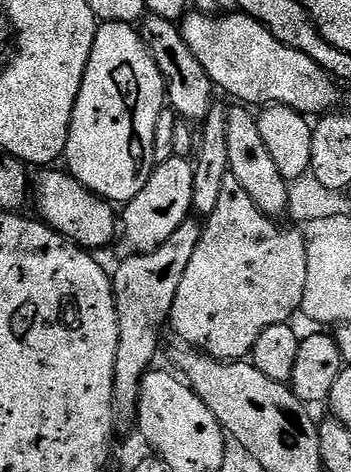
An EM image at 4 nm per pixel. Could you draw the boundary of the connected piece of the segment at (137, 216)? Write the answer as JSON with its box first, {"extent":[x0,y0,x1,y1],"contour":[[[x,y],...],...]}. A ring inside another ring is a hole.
{"extent":[119,156,193,254],"contour":[[[173,156],[166,162],[154,164],[153,174],[147,179],[147,187],[143,187],[135,199],[128,201],[124,209],[119,225],[123,237],[125,233],[125,245],[130,254],[150,253],[155,251],[155,247],[163,247],[163,243],[167,243],[167,239],[171,239],[171,235],[175,235],[175,231],[179,231],[181,224],[190,220],[193,213],[193,161],[187,157]]]}

